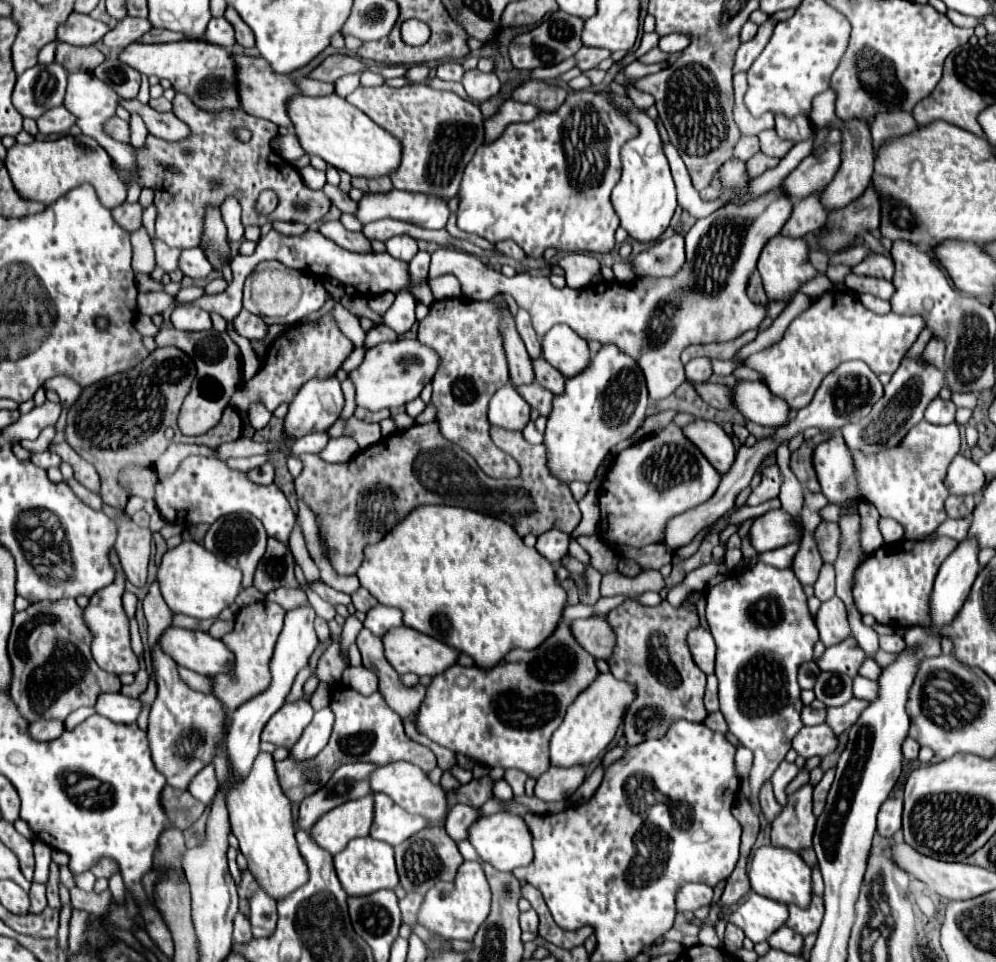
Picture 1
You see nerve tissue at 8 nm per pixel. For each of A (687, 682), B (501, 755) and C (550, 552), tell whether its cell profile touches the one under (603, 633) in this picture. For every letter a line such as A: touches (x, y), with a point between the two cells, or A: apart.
A: touches (614, 634)
B: touches (579, 642)
C: apart

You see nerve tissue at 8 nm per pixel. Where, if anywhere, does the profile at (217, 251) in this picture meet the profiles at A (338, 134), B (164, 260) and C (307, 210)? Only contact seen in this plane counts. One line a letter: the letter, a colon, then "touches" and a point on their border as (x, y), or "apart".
A: apart
B: apart
C: touches (203, 218)

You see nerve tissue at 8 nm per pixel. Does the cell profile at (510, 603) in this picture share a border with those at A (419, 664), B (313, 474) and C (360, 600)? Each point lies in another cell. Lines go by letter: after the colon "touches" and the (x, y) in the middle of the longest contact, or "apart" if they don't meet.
A: touches (432, 637)
B: touches (439, 504)
C: touches (370, 593)

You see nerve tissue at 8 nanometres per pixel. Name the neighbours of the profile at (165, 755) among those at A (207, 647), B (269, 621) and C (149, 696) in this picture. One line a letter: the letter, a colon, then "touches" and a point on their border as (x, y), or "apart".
A: touches (167, 653)
B: touches (218, 699)
C: touches (157, 688)

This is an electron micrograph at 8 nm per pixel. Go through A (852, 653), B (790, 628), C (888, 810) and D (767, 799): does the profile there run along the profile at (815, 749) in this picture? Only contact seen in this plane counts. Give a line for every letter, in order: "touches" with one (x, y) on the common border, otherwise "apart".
A: apart
B: touches (795, 736)
C: apart
D: apart

